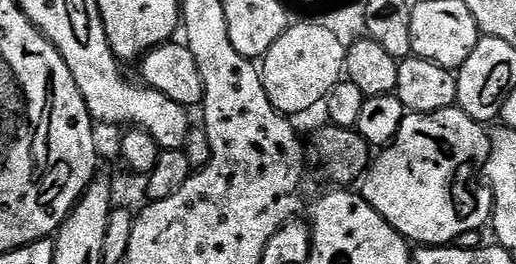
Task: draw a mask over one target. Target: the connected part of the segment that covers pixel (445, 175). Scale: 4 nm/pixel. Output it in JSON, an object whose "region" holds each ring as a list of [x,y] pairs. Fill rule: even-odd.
{"region":[[[459,107],[444,109],[436,113],[436,115],[409,113],[403,119],[403,123],[399,127],[397,138],[394,139],[393,144],[384,146],[384,148],[378,152],[381,154],[379,154],[378,157],[376,154],[375,160],[370,164],[359,185],[361,196],[365,198],[365,202],[367,202],[395,232],[400,233],[402,237],[408,239],[410,242],[416,243],[416,241],[418,241],[416,244],[421,247],[436,247],[439,245],[452,246],[454,242],[456,242],[457,237],[464,233],[475,232],[488,226],[493,215],[493,190],[490,189],[488,184],[483,180],[483,170],[489,161],[489,147],[491,144],[490,134],[488,132],[485,134],[485,129],[486,126],[482,124],[482,122],[471,119]]]}

